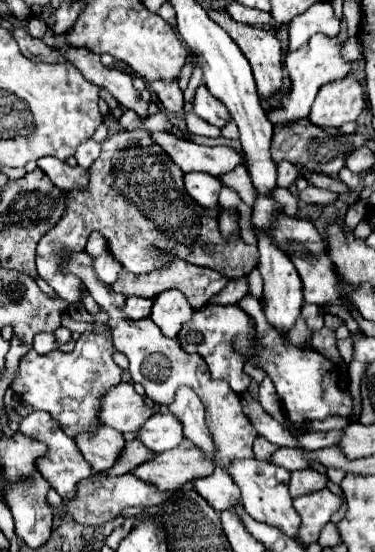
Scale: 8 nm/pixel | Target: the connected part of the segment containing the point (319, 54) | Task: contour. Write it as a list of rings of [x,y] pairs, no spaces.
[[[315,34],[307,44],[303,44],[299,50],[293,50],[285,56],[285,66],[287,72],[291,74],[291,82],[293,88],[285,98],[279,98],[279,106],[275,110],[269,110],[267,116],[273,124],[277,122],[289,122],[289,120],[297,120],[297,118],[307,118],[311,104],[319,92],[319,88],[327,82],[333,80],[341,80],[349,74],[351,70],[351,62],[345,60],[341,56],[341,40],[337,36],[329,38],[325,34]]]

